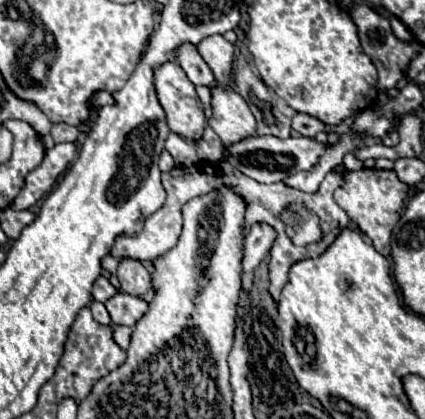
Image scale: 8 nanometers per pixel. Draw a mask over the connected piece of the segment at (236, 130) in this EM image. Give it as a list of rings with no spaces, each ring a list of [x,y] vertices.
[[[216,87],[212,91],[212,119],[208,119],[208,125],[228,147],[256,137],[256,119],[248,103],[234,89]]]

